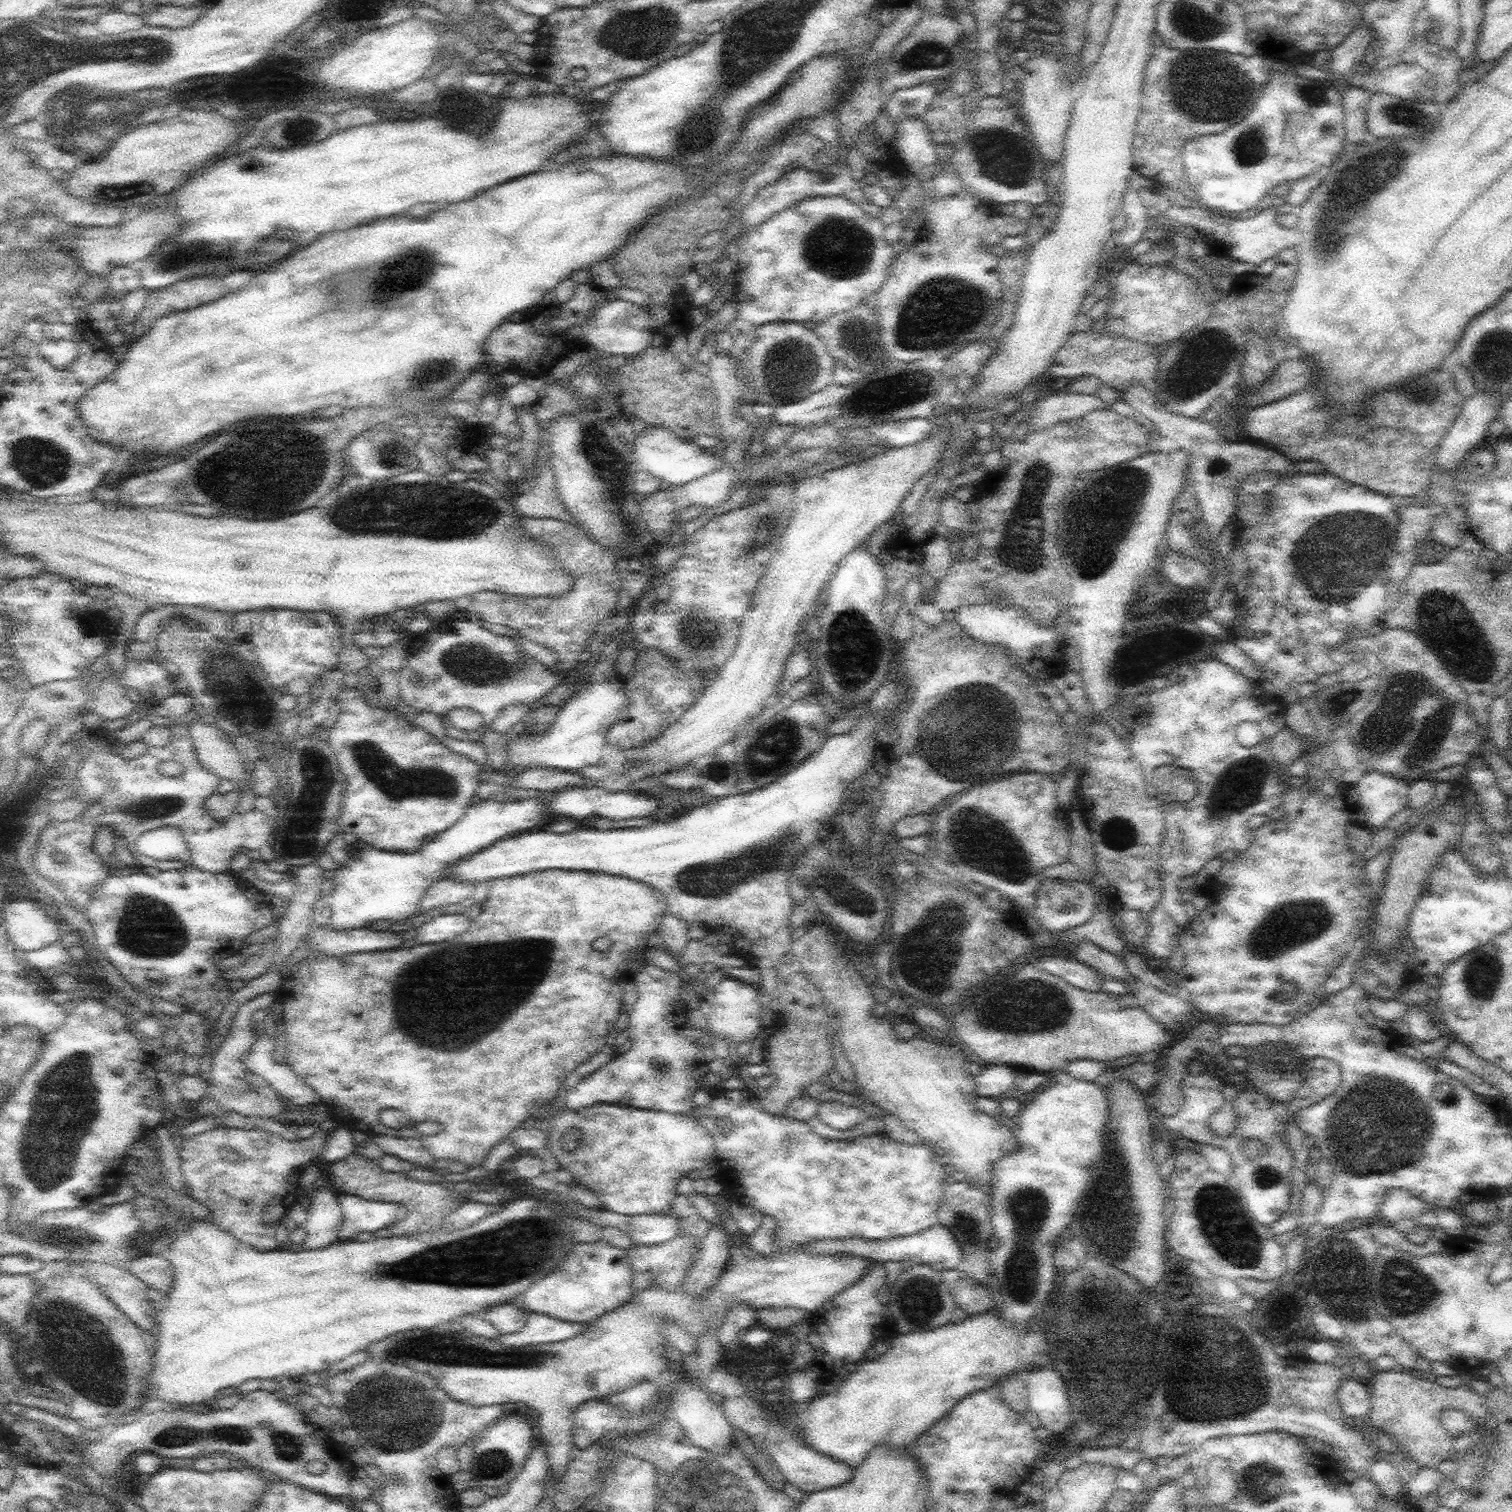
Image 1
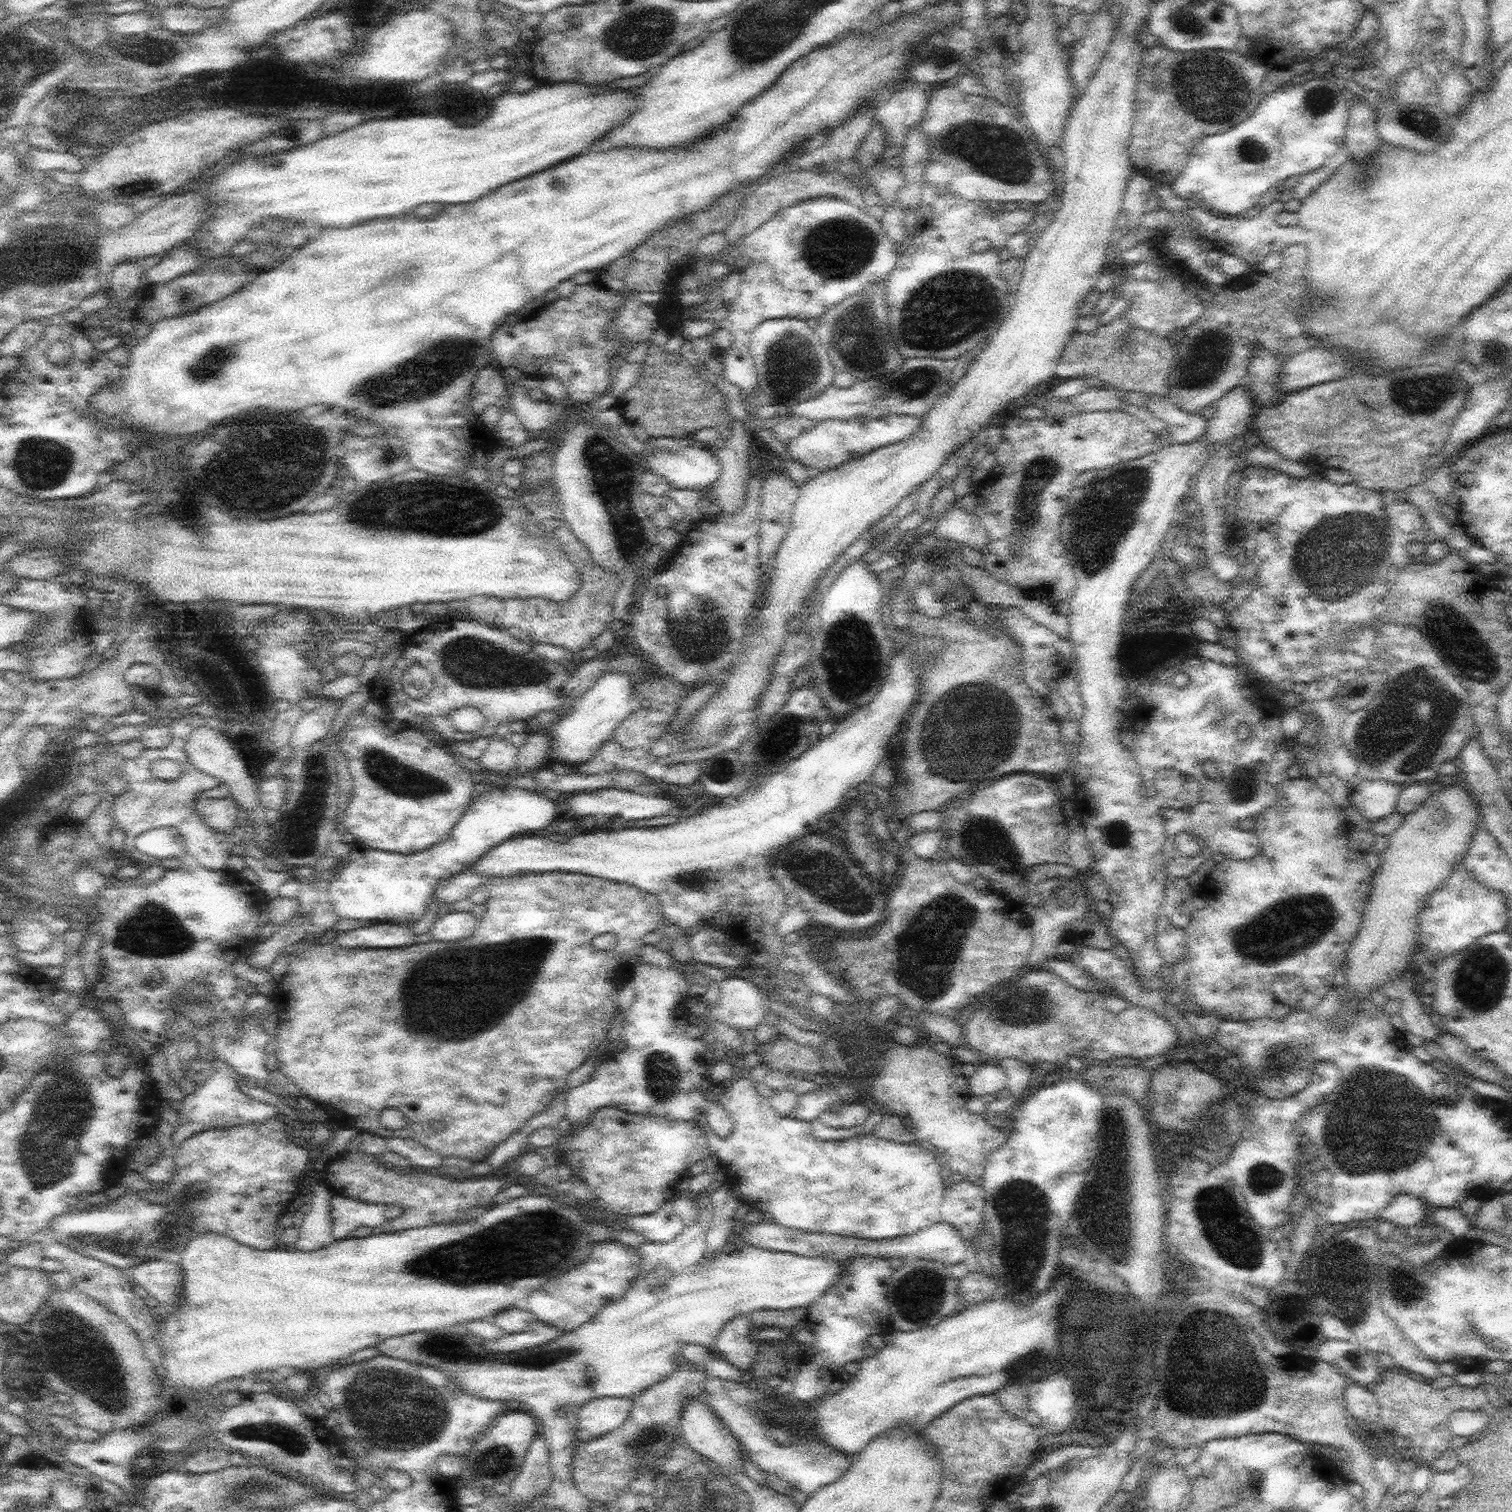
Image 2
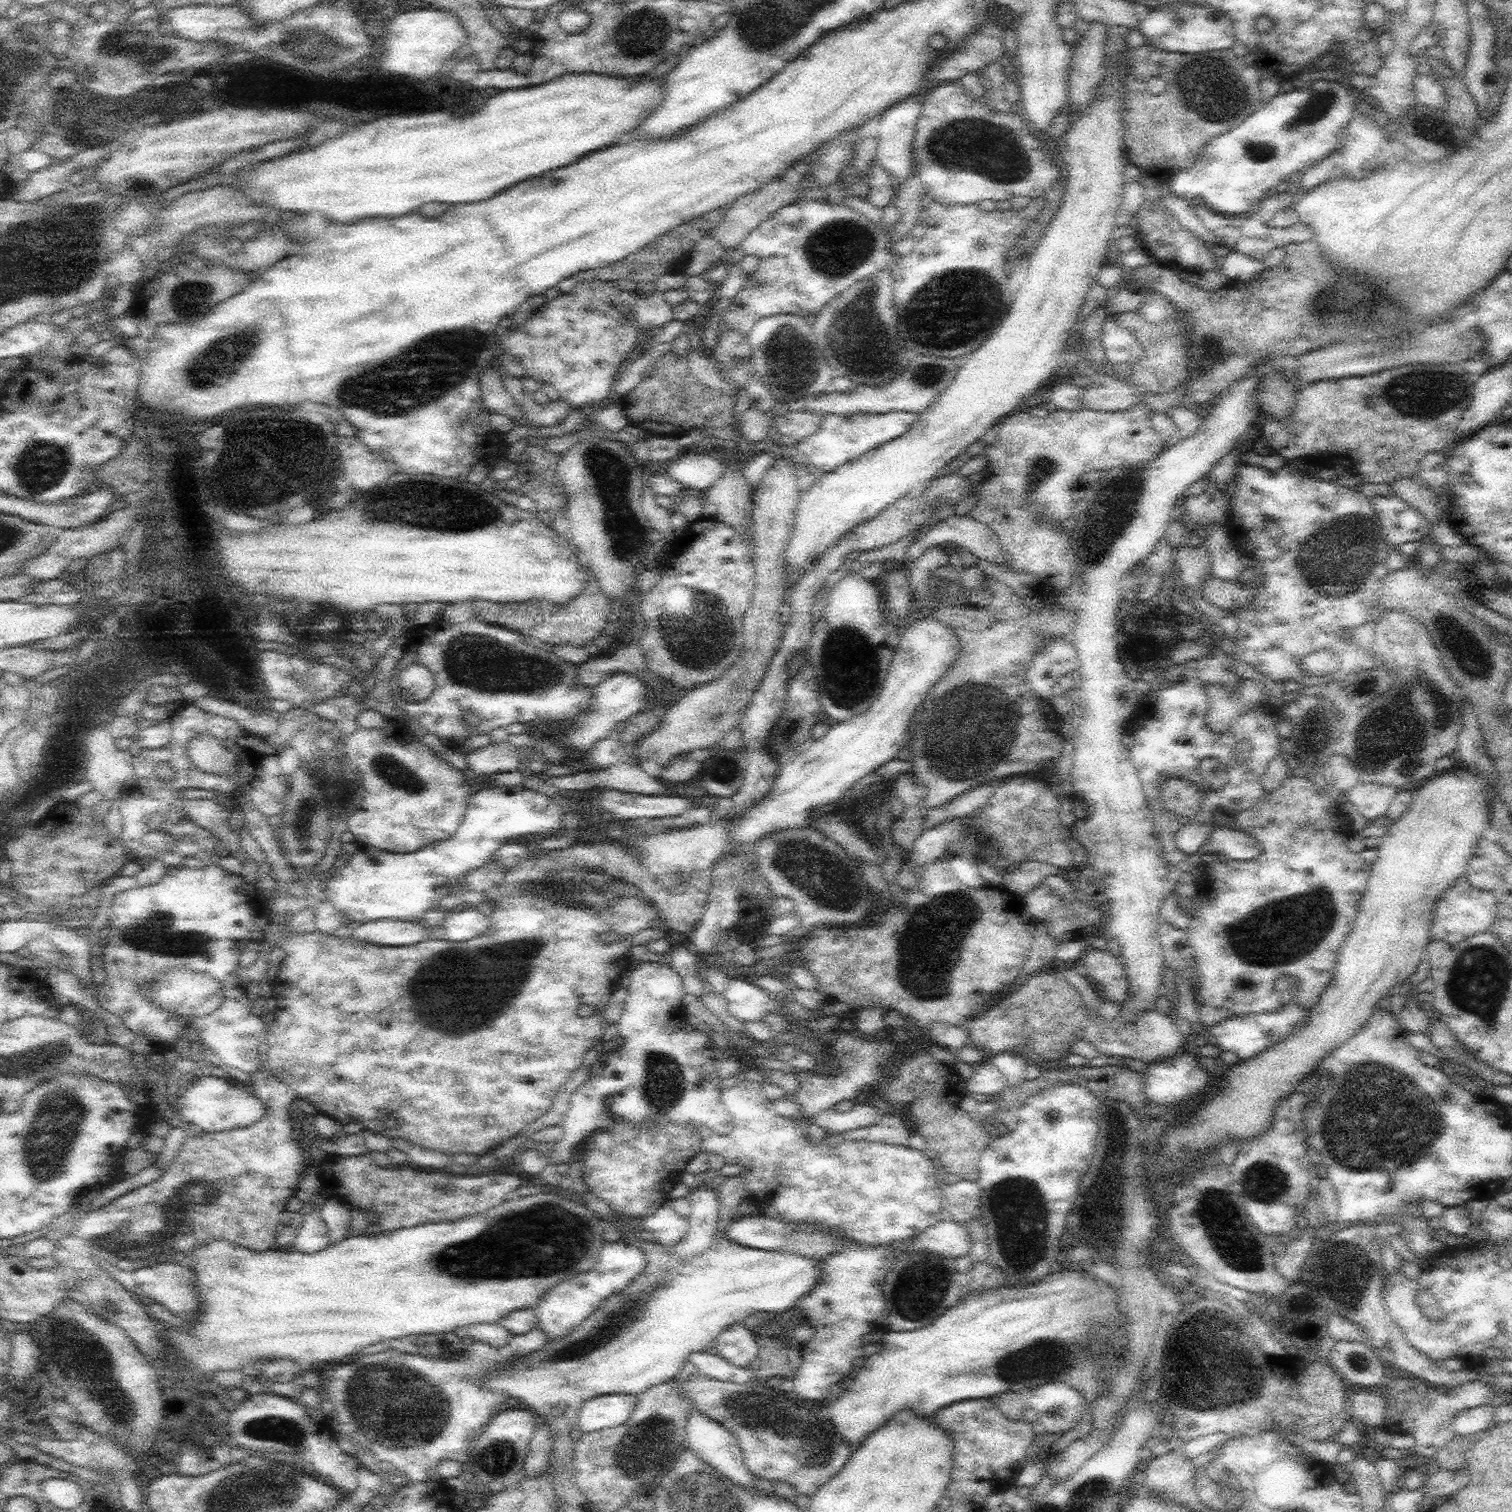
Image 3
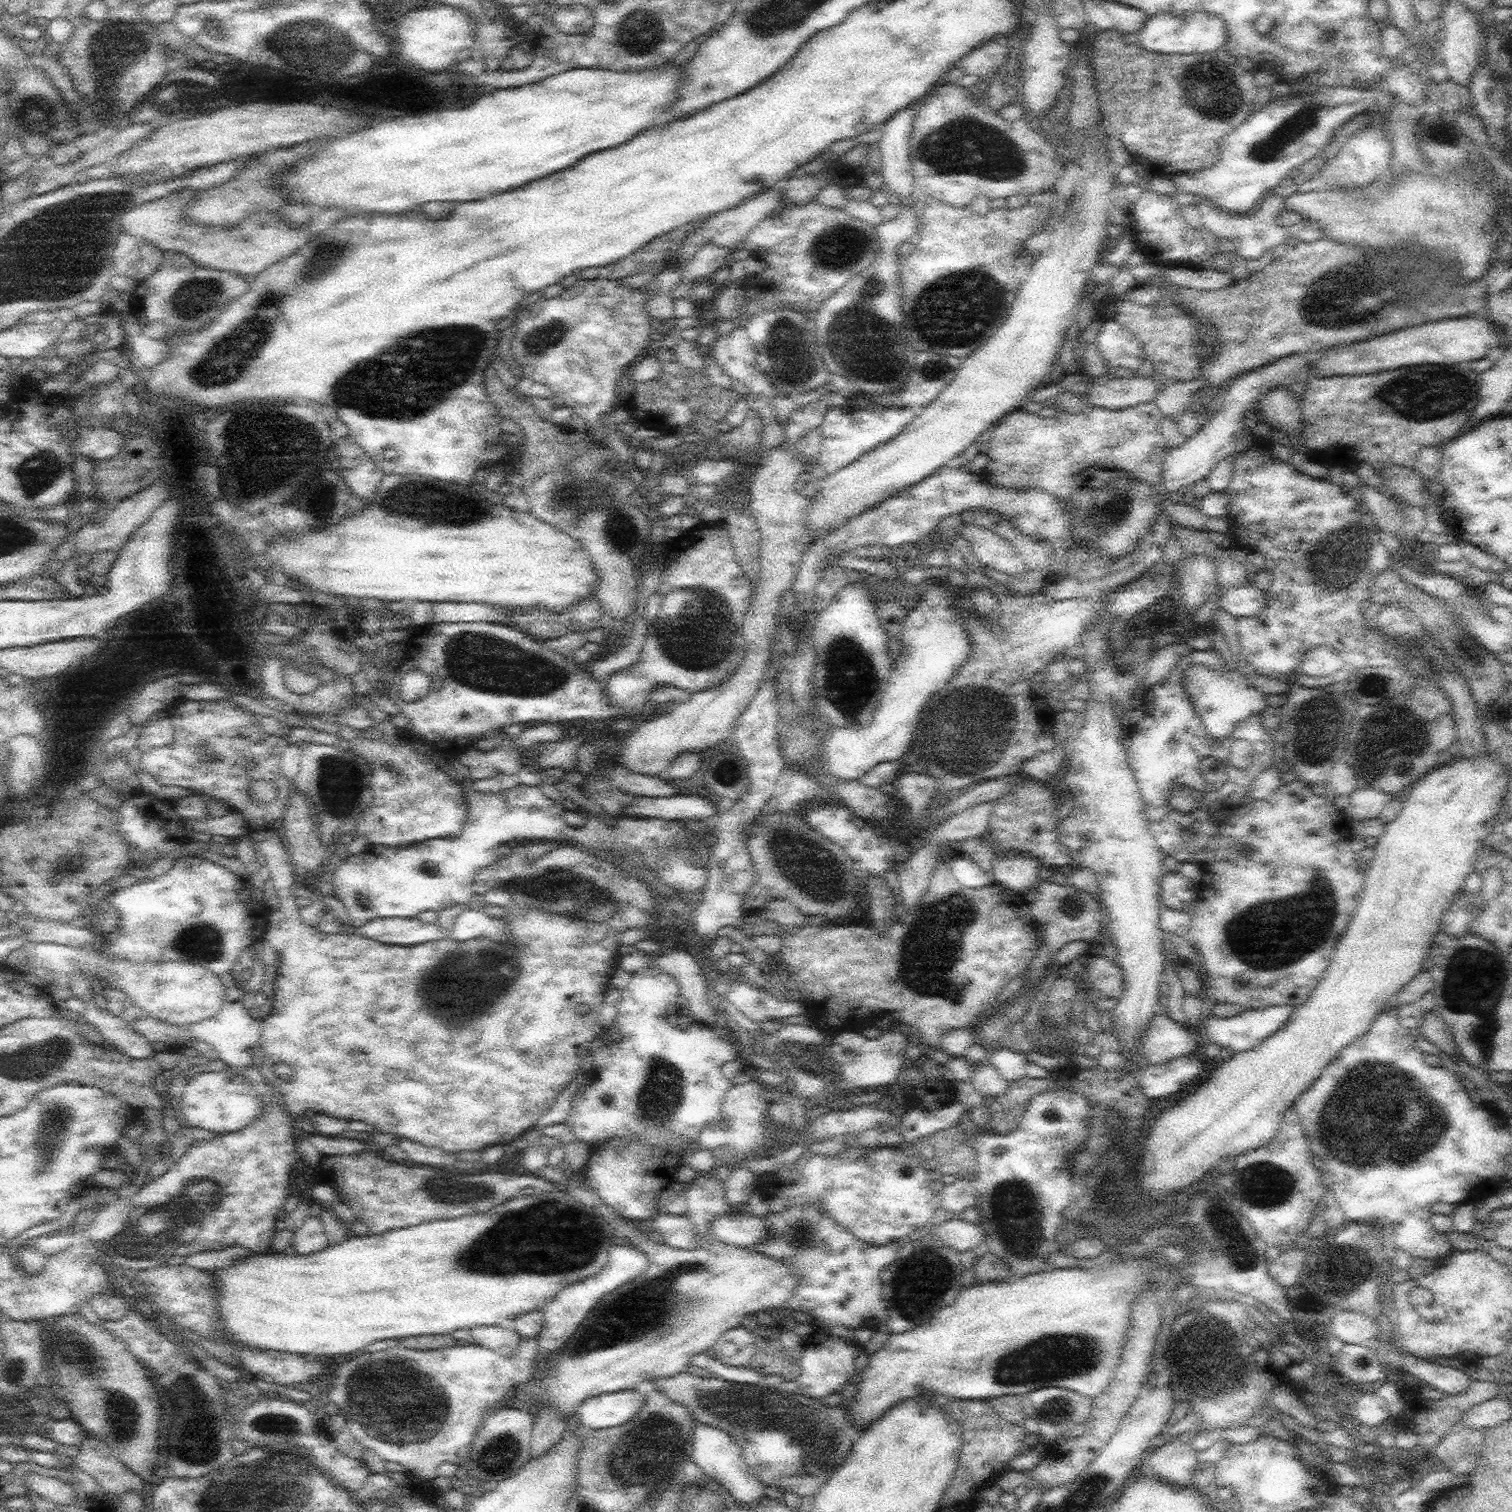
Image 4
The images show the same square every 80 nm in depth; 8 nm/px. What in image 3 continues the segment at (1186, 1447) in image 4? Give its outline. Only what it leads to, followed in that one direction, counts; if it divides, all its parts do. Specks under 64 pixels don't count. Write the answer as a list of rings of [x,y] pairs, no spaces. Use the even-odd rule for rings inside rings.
[[[1184,1446],[1170,1449],[1161,1456],[1152,1457],[1152,1462],[1146,1468],[1148,1478],[1144,1486],[1157,1497],[1197,1510],[1201,1508],[1202,1502],[1194,1486],[1194,1466],[1198,1464],[1186,1456]]]

